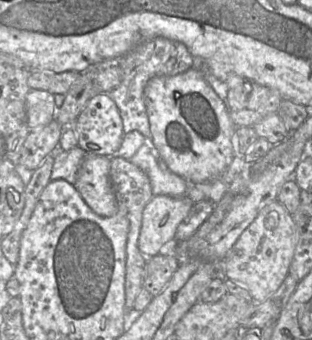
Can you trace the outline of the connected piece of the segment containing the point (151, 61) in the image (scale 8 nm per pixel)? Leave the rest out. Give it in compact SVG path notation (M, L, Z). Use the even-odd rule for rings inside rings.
M158 37L133 48L121 58L119 64L122 80L110 96L118 107L124 131L125 133L138 131L146 138L150 138L150 123L144 99L148 81L156 76L174 76L187 71L193 66L194 57L183 43Z

